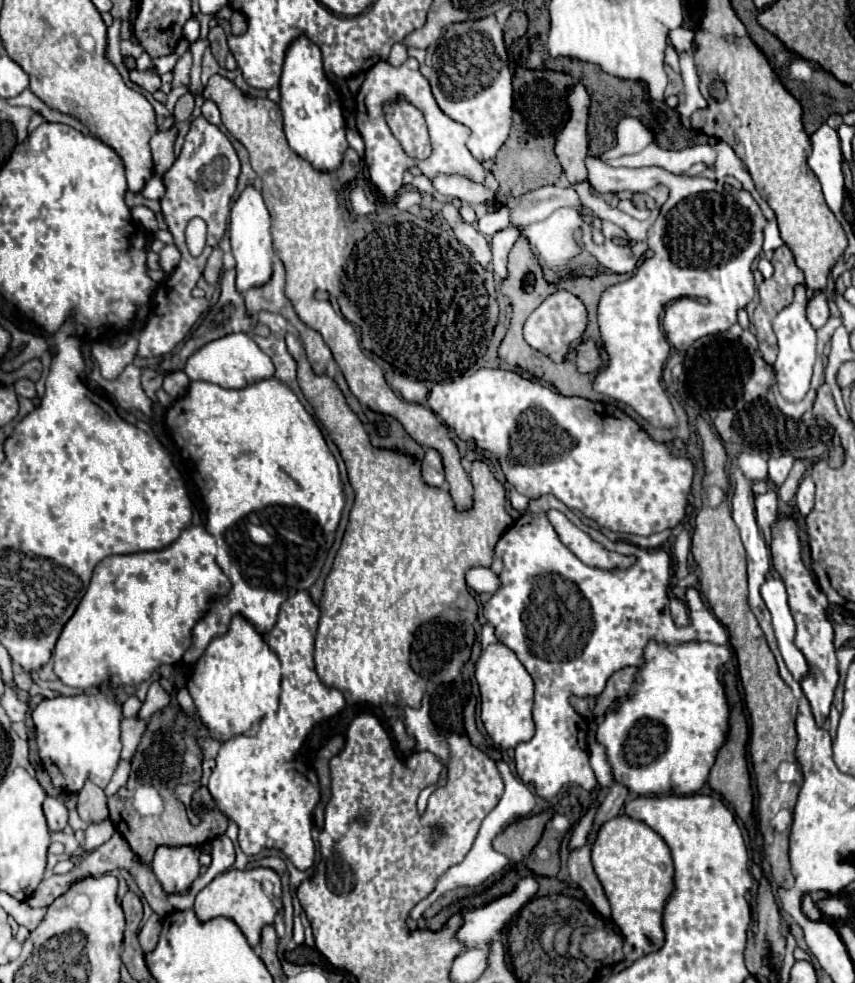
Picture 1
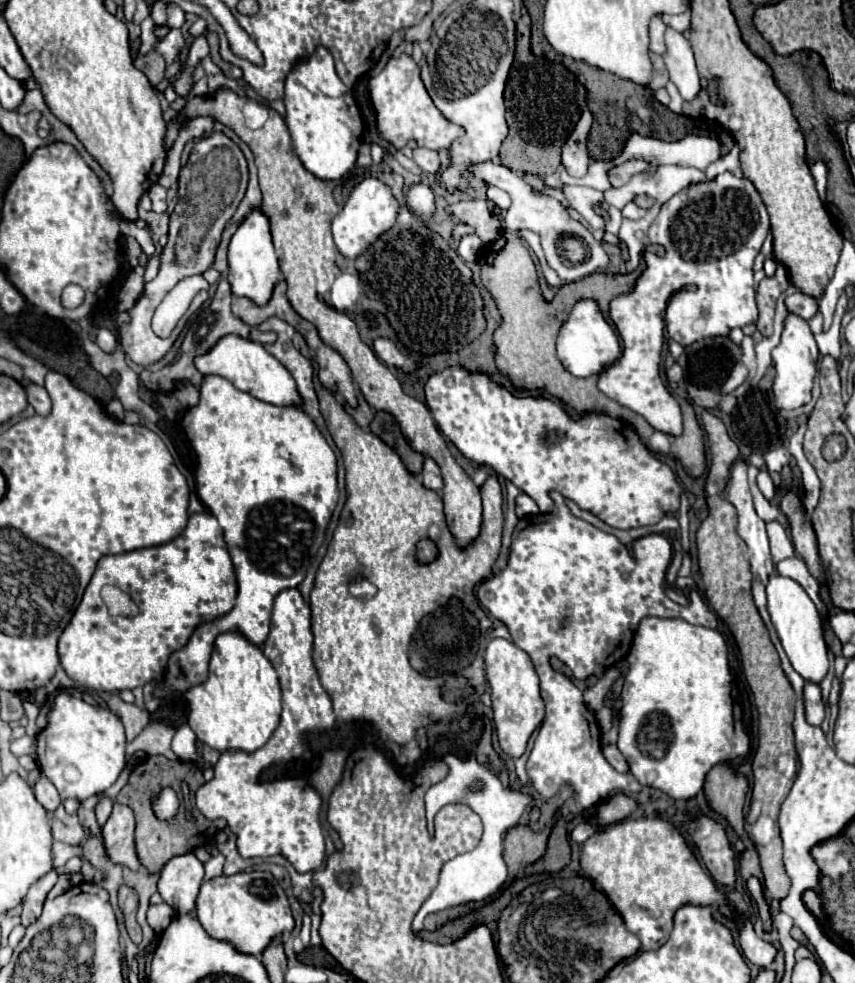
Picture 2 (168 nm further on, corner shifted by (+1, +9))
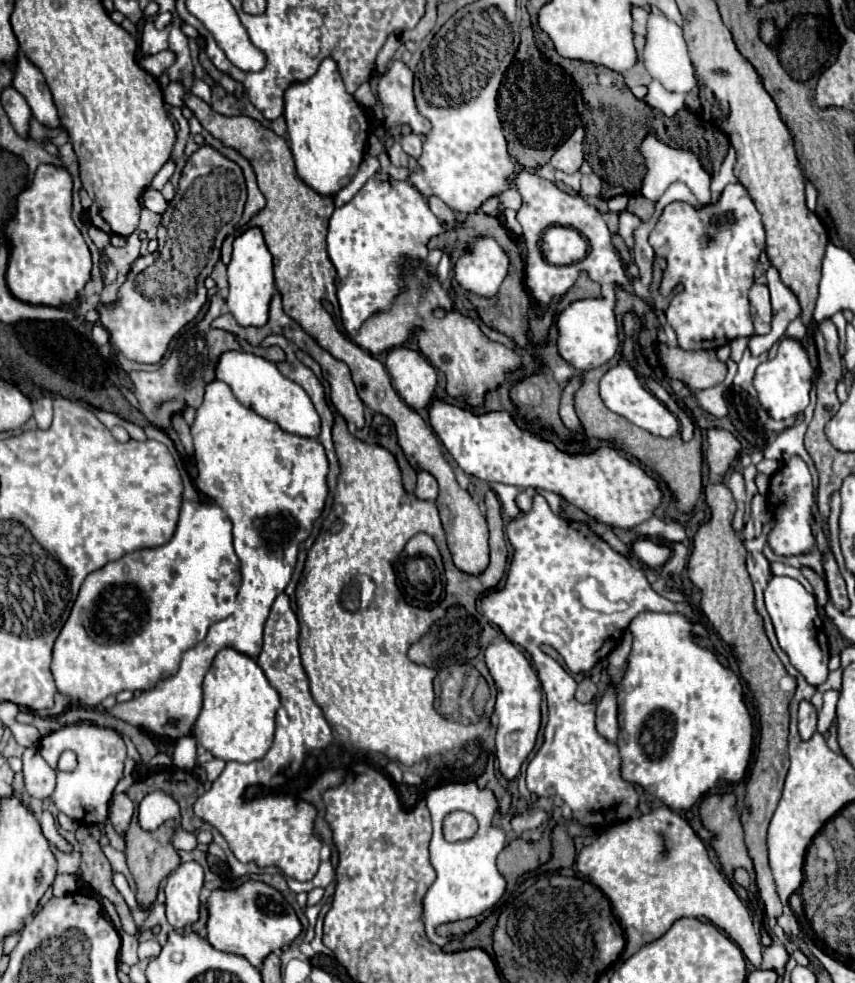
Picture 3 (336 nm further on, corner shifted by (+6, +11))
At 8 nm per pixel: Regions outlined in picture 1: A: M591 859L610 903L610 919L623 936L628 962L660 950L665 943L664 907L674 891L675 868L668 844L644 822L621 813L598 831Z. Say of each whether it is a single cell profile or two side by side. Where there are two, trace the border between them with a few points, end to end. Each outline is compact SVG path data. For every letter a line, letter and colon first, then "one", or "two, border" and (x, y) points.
A: one

